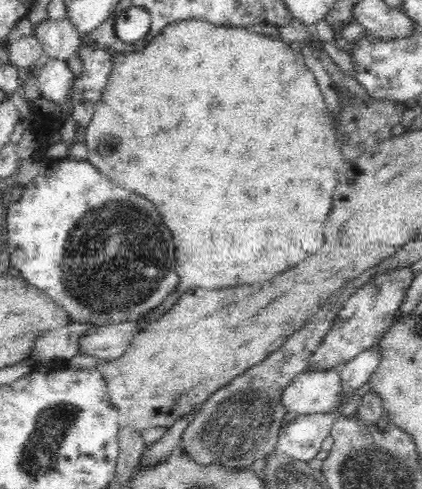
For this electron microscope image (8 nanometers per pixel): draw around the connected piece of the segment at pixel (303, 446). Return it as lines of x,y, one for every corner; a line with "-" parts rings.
298,414
279,433
276,448
287,456
305,462
313,460
325,438
330,435
330,426
337,414

